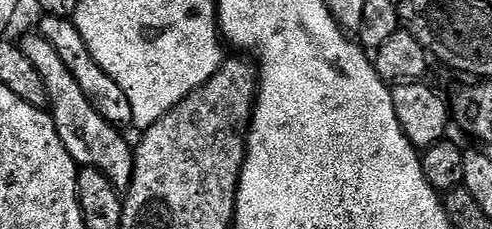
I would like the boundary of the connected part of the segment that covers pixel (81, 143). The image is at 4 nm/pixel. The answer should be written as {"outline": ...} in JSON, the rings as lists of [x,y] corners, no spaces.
{"outline":[[[34,33],[26,39],[22,38],[20,45],[45,79],[48,102],[53,102],[51,114],[59,129],[59,137],[71,157],[81,167],[95,167],[104,172],[118,189],[128,188],[133,182],[135,147],[121,136],[122,128],[118,124],[109,123],[91,102],[89,94],[81,88],[80,81],[71,73],[71,69],[49,39],[40,33]]]}

